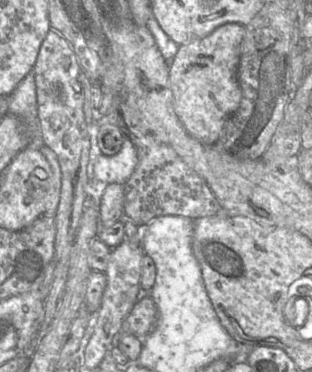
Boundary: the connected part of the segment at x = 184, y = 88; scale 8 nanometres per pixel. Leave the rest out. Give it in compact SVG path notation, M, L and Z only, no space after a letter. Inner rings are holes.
M227 23L204 38L181 45L169 64L169 85L173 106L186 132L204 145L214 145L227 119L241 101L237 80L241 44L245 26Z

